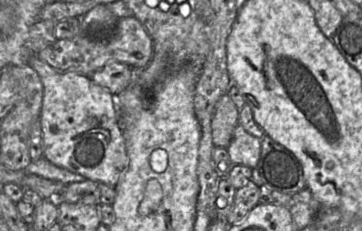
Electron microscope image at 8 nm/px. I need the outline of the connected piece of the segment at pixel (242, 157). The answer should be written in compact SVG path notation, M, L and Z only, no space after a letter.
M238 124L227 150L234 165L245 165L254 169L257 168L261 155L261 140Z

